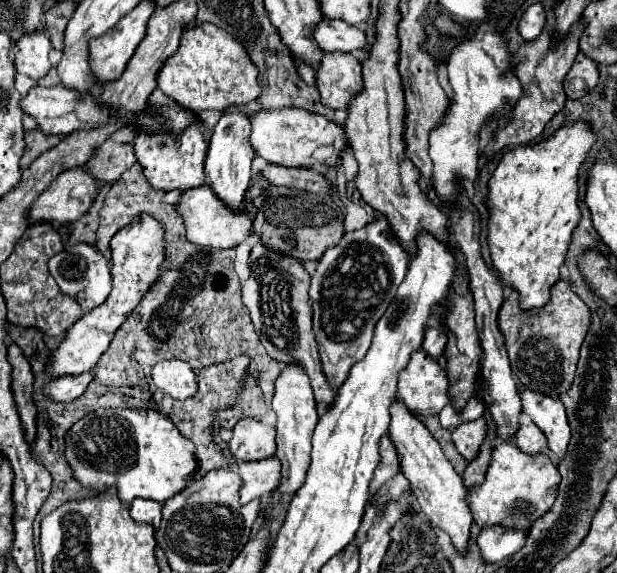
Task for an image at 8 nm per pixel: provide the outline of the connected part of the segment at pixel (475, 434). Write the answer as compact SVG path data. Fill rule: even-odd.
M477 418L473 422L467 422L467 424L459 424L455 430L453 430L453 442L455 442L455 448L461 452L461 456L465 460L473 460L479 452L479 446L481 442L485 440L485 434L487 434L487 424L483 418Z

